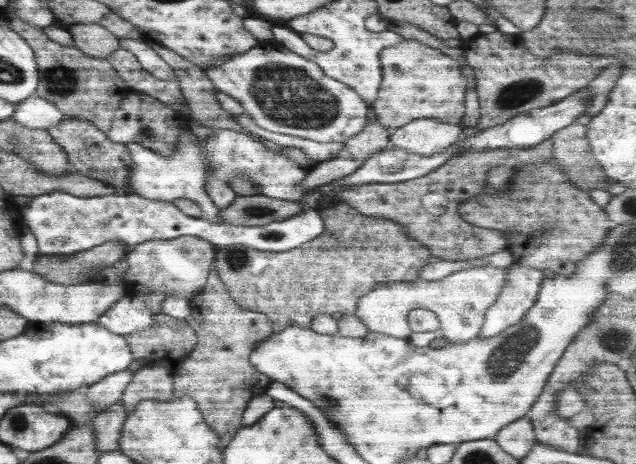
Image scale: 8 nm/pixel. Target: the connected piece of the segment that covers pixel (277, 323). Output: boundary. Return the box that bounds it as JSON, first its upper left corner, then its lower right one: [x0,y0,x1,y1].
[213,204,436,334]

